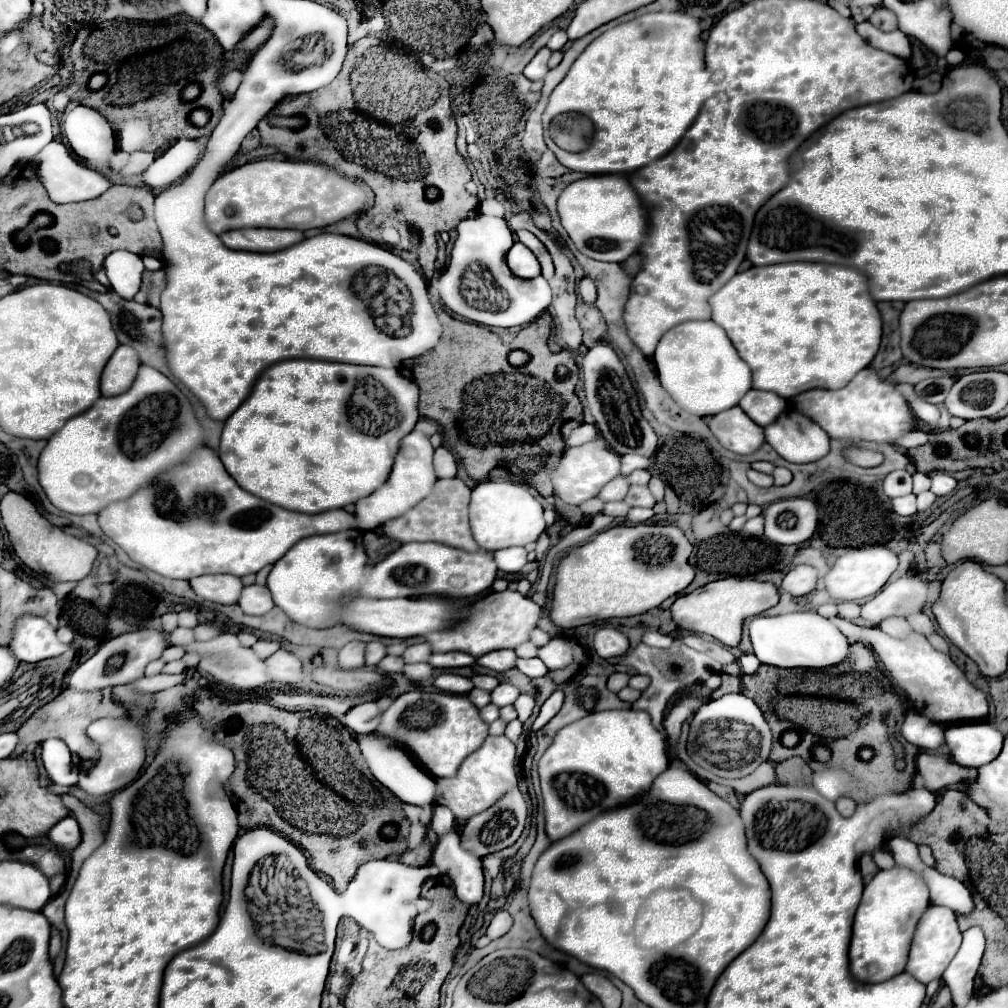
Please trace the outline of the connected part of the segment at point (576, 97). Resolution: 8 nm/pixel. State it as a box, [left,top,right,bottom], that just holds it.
[543,11,711,175]

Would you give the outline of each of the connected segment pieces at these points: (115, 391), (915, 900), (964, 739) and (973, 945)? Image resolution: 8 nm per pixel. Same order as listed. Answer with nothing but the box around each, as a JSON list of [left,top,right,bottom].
[[101,345,139,397],[849,865,929,983],[945,721,1003,767],[943,927,985,1005]]

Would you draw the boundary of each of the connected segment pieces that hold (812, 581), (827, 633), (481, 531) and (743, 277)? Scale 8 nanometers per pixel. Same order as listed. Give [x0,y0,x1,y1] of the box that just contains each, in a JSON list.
[[781,565,817,597],[749,611,849,667],[469,481,547,551],[709,263,881,397]]

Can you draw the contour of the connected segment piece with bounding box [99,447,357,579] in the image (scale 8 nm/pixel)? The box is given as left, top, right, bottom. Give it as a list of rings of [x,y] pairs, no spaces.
[[[203,447],[187,463],[161,473],[155,483],[139,489],[133,497],[103,509],[99,525],[107,537],[145,569],[171,579],[191,579],[207,573],[231,573],[237,577],[257,573],[283,557],[295,541],[319,533],[357,529],[357,519],[345,509],[305,515],[275,507],[241,489],[223,469],[215,451]]]

